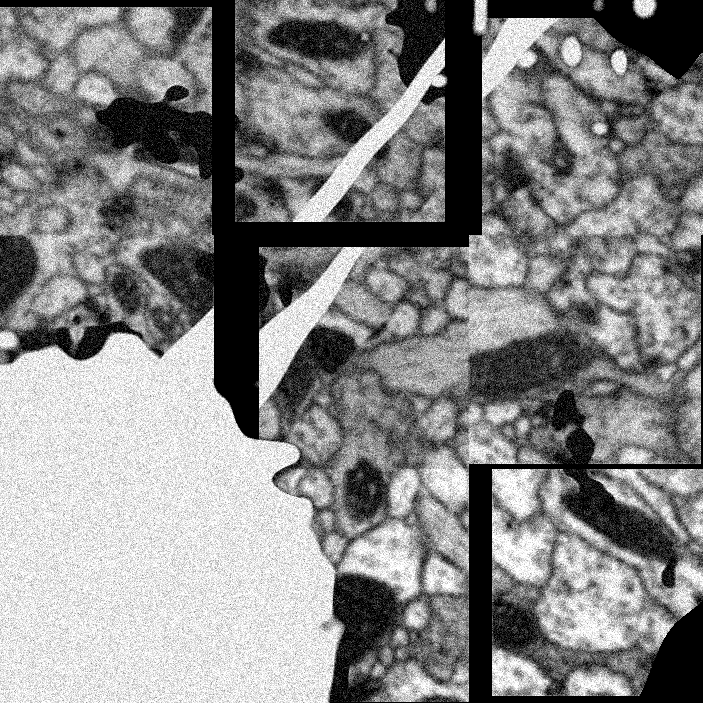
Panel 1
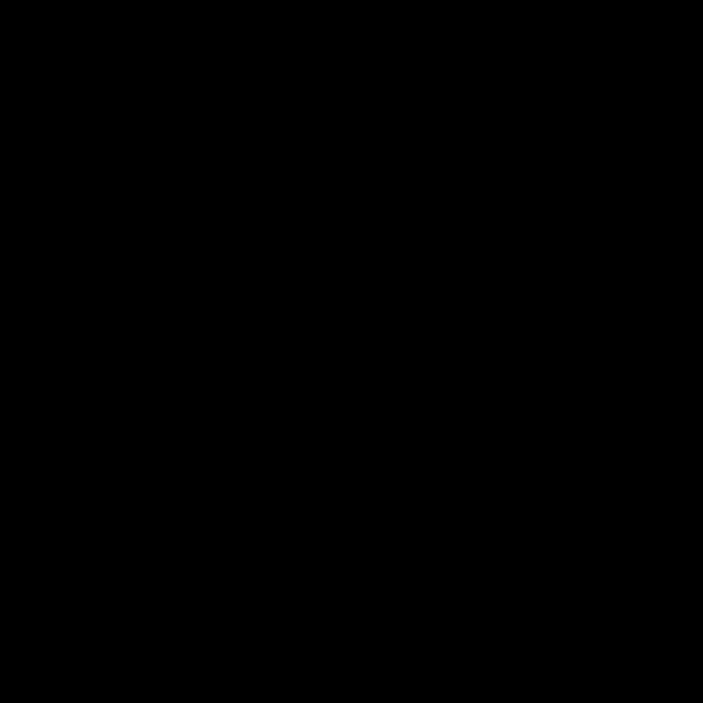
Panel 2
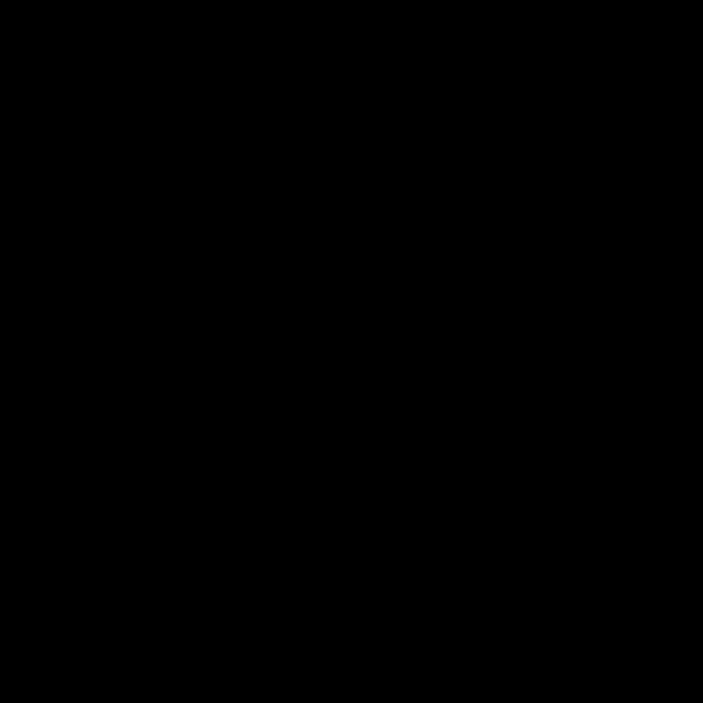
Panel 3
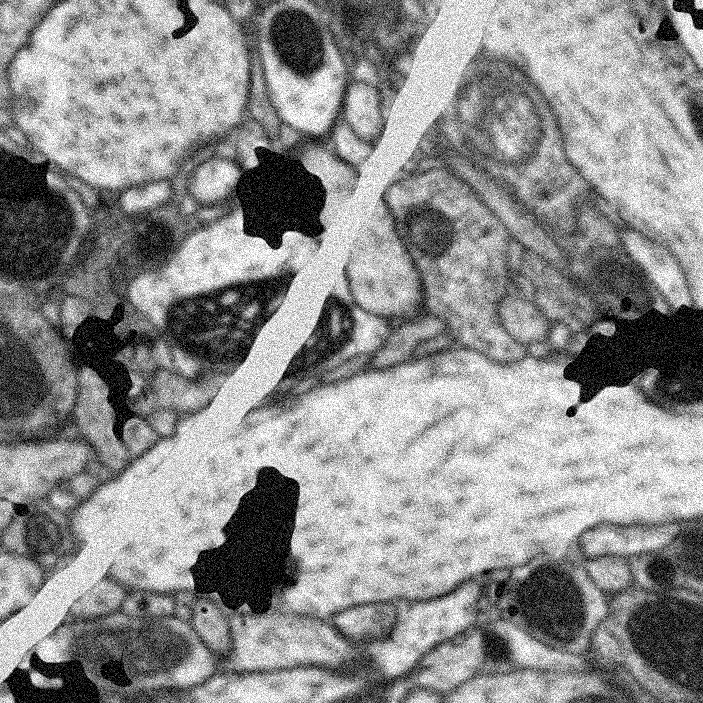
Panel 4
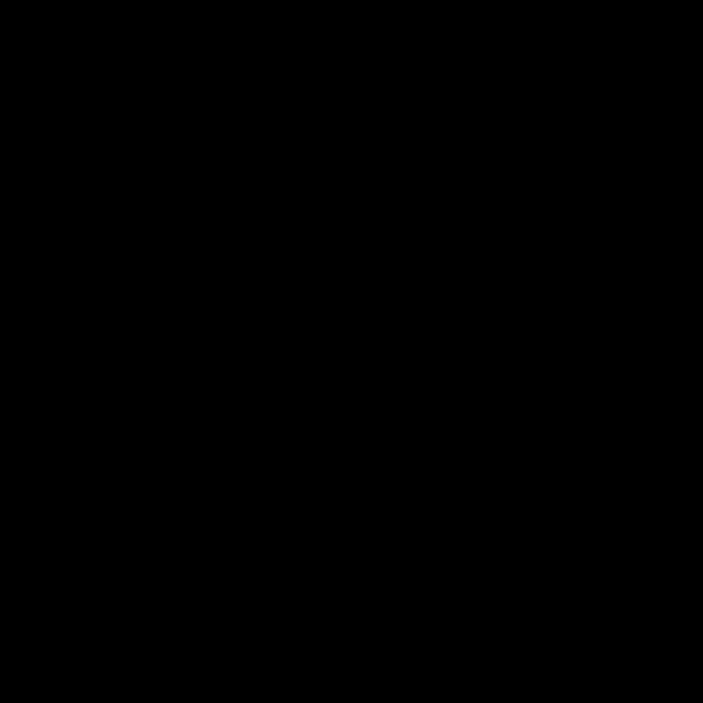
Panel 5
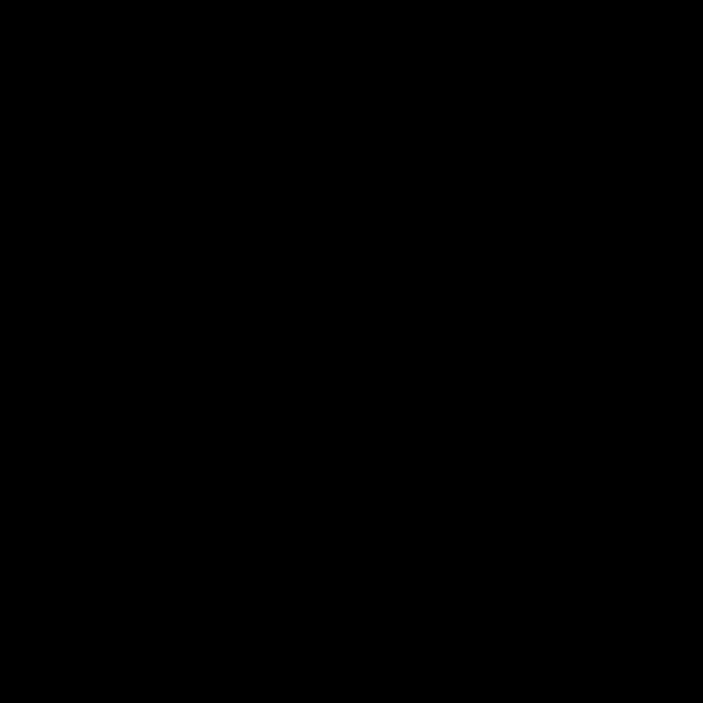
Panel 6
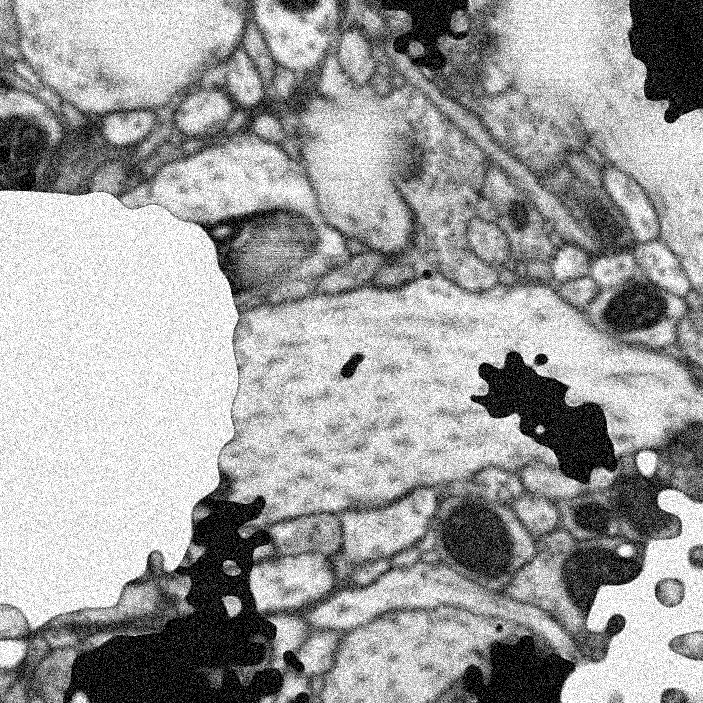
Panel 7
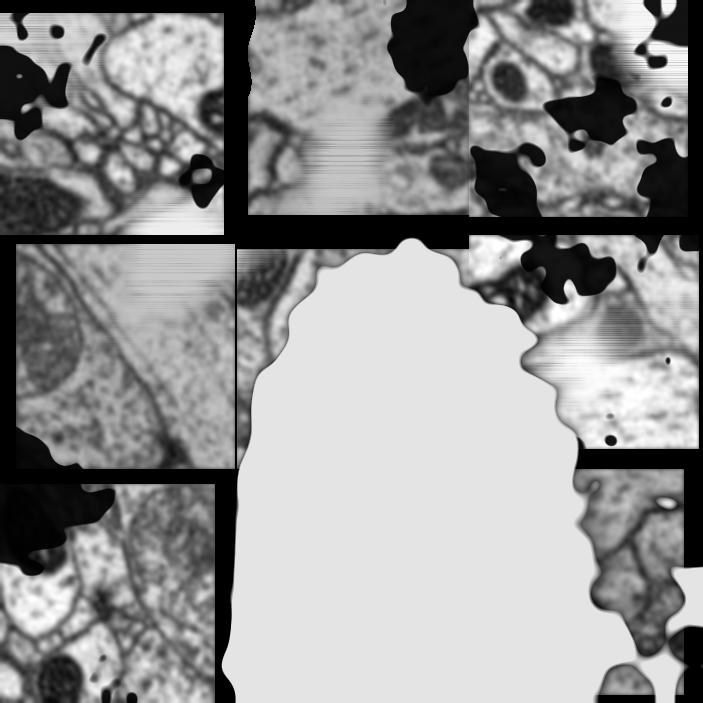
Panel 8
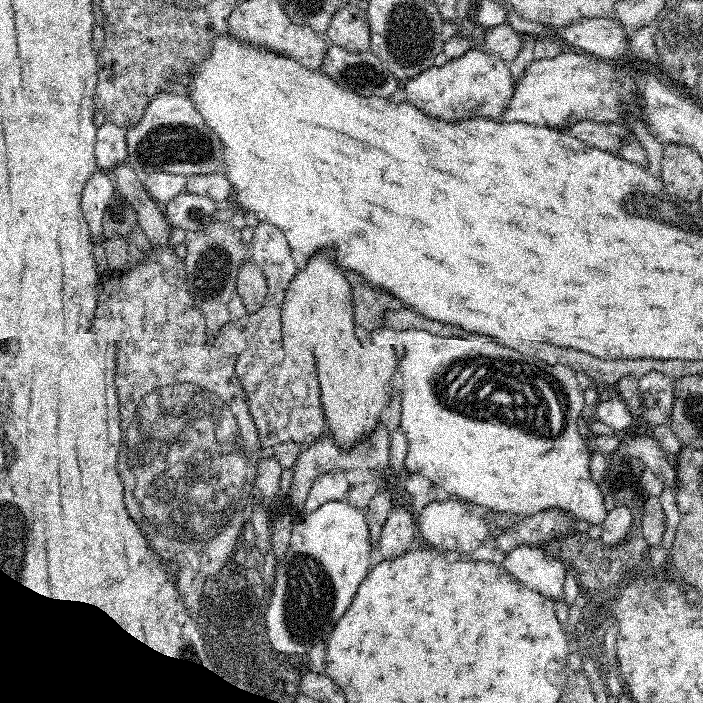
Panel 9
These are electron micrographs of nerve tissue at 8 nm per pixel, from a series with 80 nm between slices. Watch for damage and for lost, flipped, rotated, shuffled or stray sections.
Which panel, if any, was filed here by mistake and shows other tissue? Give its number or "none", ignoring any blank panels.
1

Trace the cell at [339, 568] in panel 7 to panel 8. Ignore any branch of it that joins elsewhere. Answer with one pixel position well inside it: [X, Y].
[669, 546]

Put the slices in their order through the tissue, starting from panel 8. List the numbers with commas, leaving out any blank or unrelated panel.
8, 9, 7, 4

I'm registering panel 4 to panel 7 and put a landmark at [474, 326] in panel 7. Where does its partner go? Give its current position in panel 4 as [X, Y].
[509, 406]

